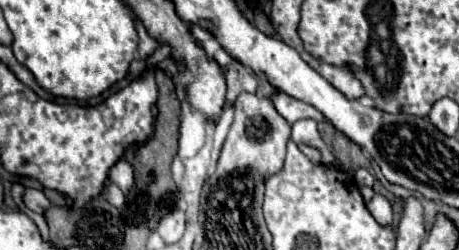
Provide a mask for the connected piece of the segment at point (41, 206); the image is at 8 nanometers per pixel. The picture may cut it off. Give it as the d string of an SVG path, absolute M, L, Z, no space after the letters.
M27 188L27 190L25 190L23 200L25 200L27 208L31 208L33 212L45 212L45 210L51 206L49 198L47 198L41 190L33 190L33 188Z

